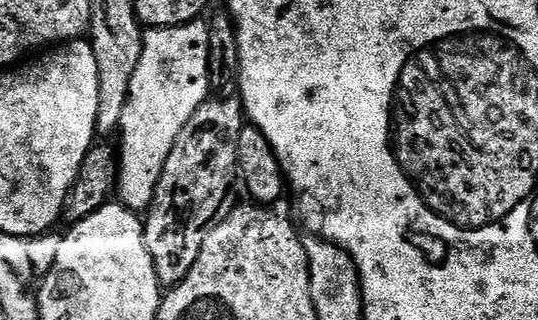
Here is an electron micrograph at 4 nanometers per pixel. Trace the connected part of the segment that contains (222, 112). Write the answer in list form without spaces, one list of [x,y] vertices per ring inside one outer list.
[[[203,101],[182,125],[172,152],[168,152],[168,160],[160,172],[154,195],[144,214],[145,250],[149,254],[149,262],[154,266],[159,283],[166,288],[173,288],[186,279],[186,273],[192,268],[204,240],[223,213],[222,205],[225,204],[226,193],[230,190],[232,146],[231,143],[230,146],[226,143],[226,130],[235,129],[234,117],[240,114],[240,110],[235,103],[234,107],[230,102],[210,101]]]

